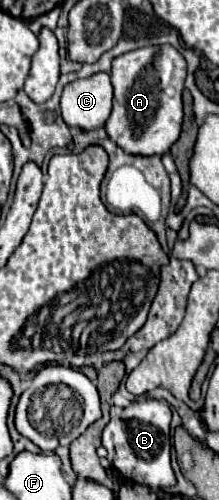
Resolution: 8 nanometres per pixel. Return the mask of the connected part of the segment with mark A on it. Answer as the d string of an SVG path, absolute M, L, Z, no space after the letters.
M143 47L113 61L111 83L115 89L113 111L105 123L107 135L129 155L153 157L169 153L181 135L183 101L181 91L187 75L185 57L173 47Z

